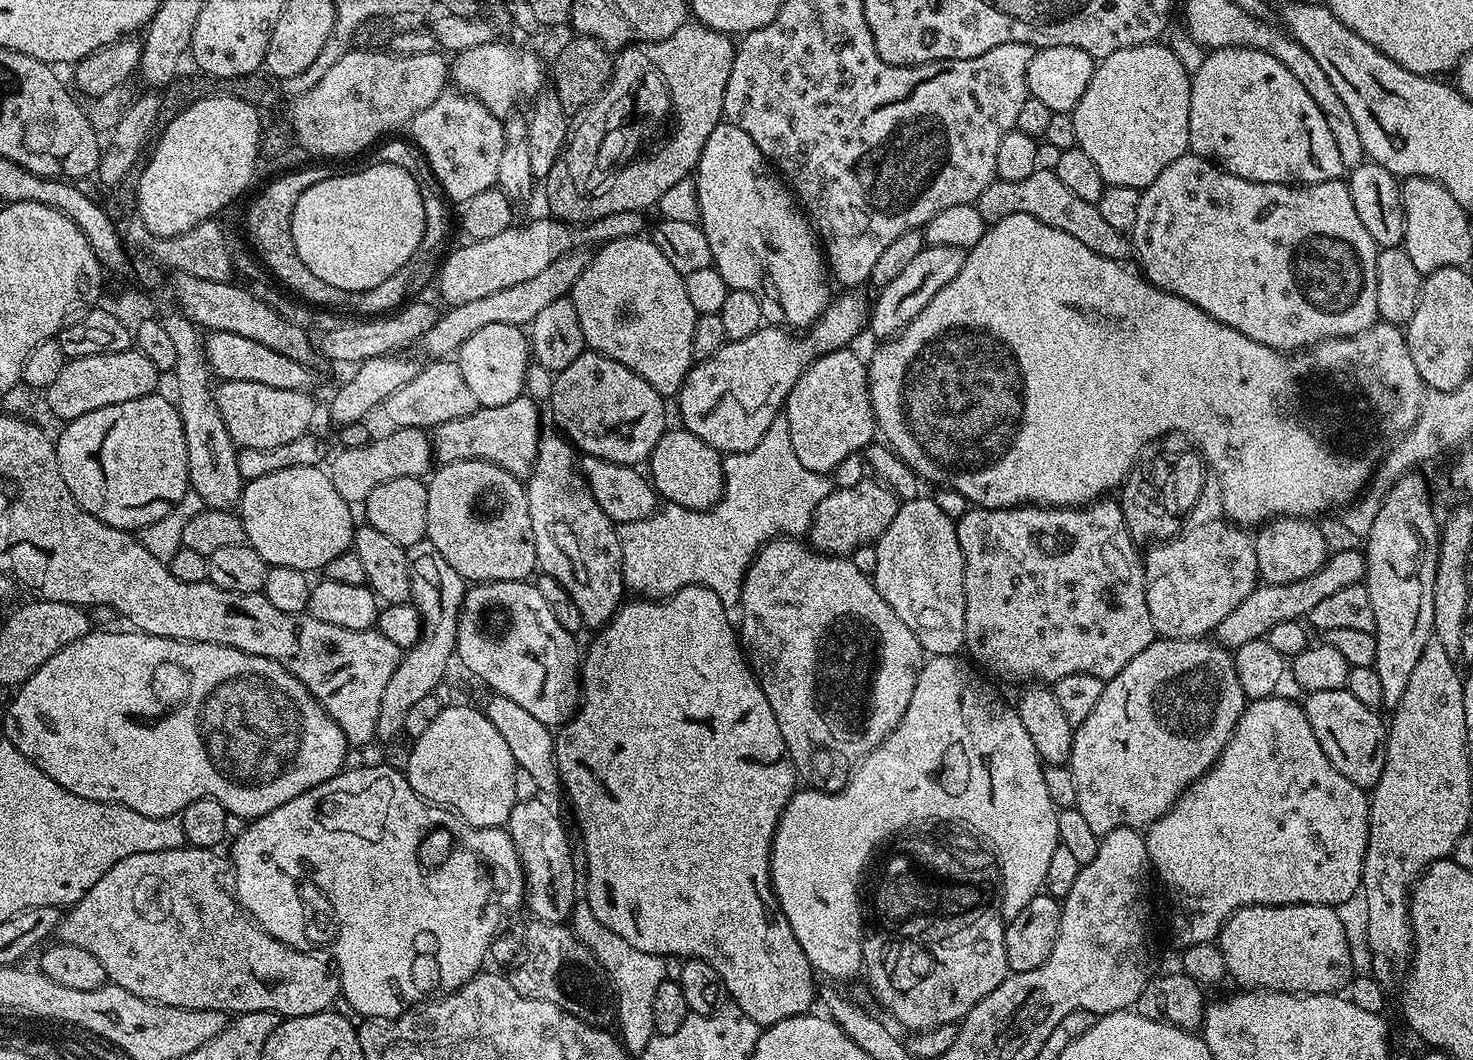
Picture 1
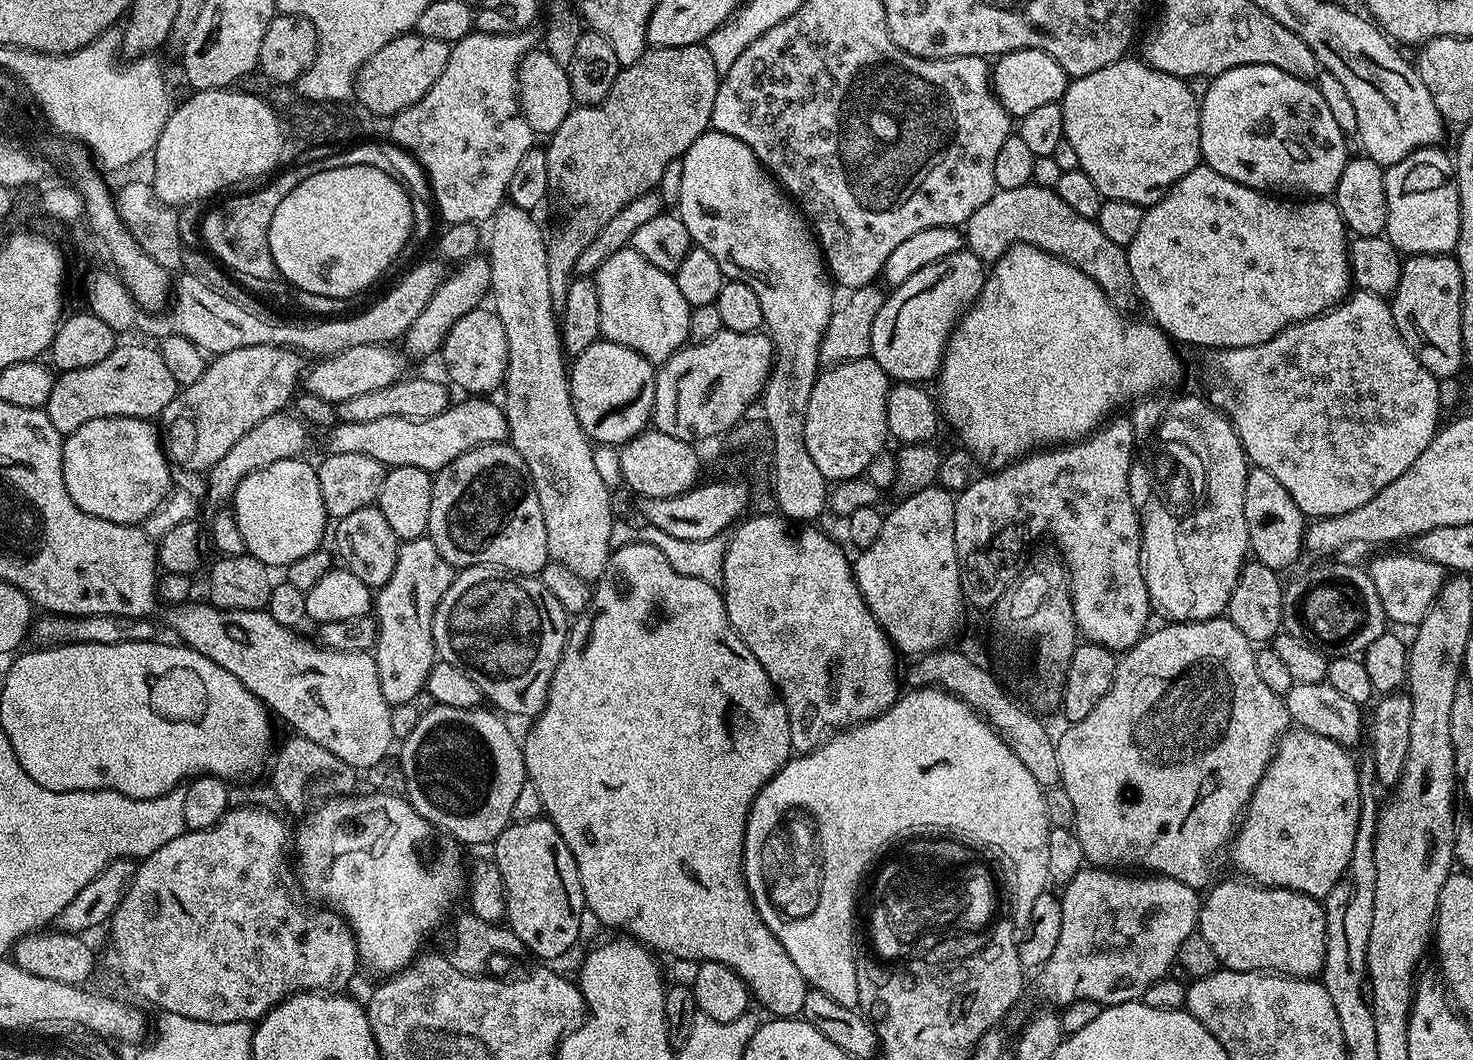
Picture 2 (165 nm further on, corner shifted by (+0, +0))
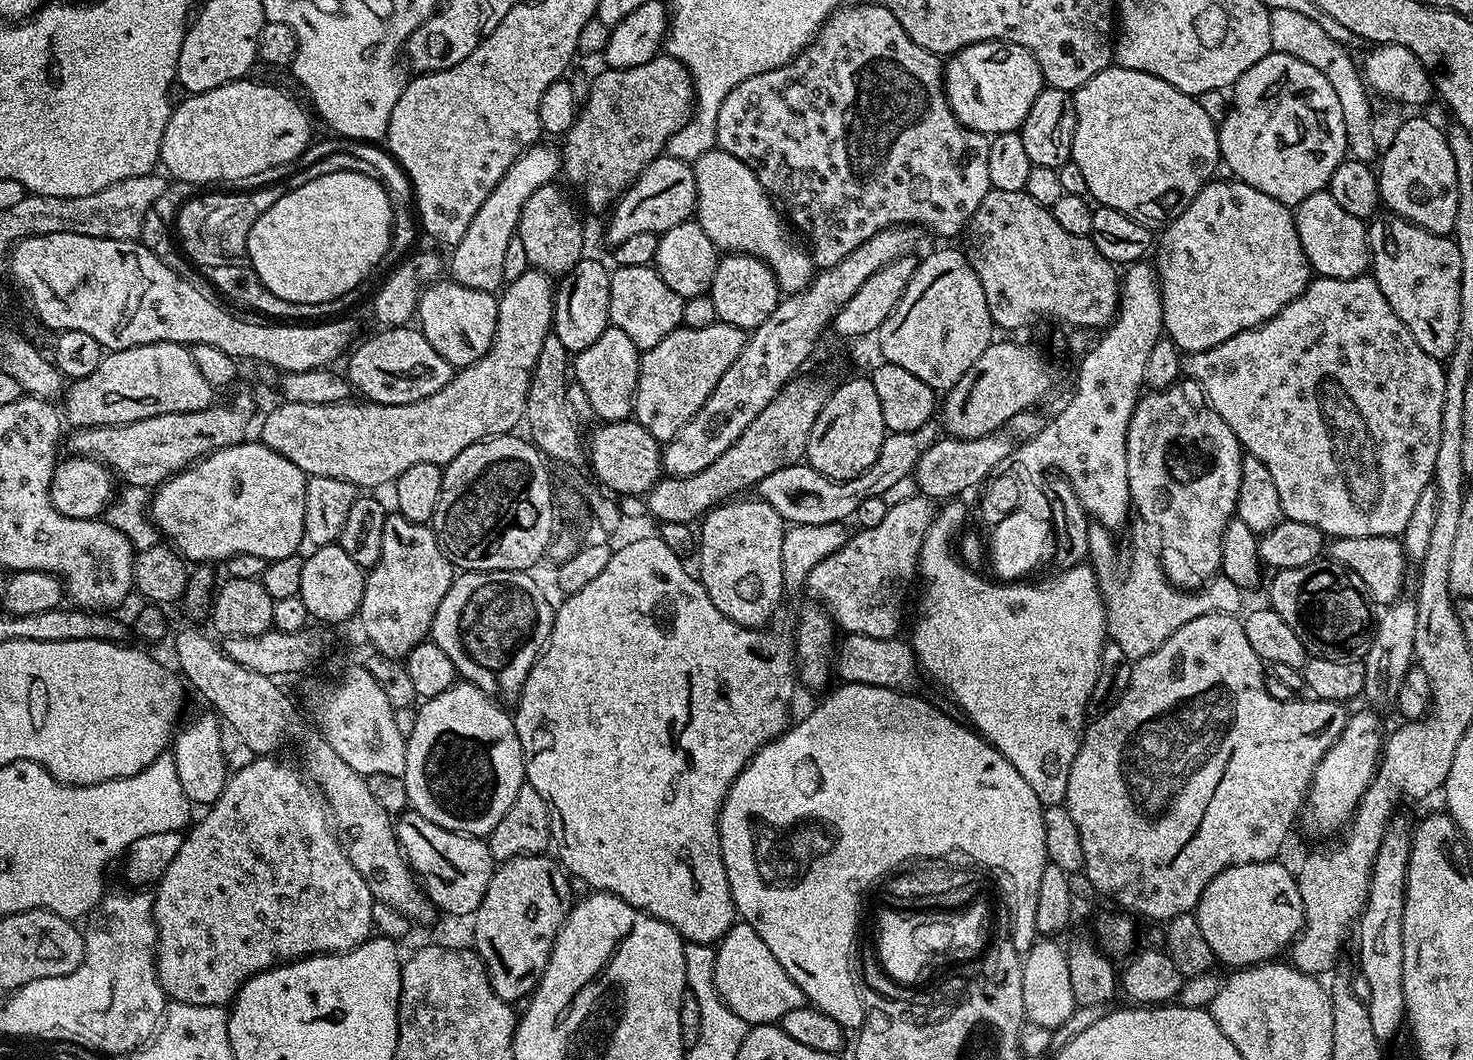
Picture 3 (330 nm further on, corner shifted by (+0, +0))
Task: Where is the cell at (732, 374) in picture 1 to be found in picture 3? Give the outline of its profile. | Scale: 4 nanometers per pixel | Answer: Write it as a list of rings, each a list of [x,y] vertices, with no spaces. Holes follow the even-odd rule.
[[[715,323],[702,330],[675,328],[658,346],[646,348],[640,354],[636,401],[632,407],[634,419],[661,442],[672,440],[690,422],[694,414],[710,398],[718,378],[730,370],[730,365],[742,354],[746,339],[745,329],[729,324]]]

